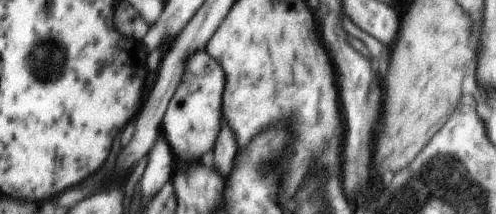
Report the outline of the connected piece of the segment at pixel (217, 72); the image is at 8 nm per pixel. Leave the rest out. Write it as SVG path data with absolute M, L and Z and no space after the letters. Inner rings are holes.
M199 51L195 53L195 57L189 59L185 79L165 119L167 137L173 143L175 153L183 161L205 159L215 149L219 133L221 133L225 87L227 87L227 75L225 75L223 65L215 57L211 57L207 51Z

